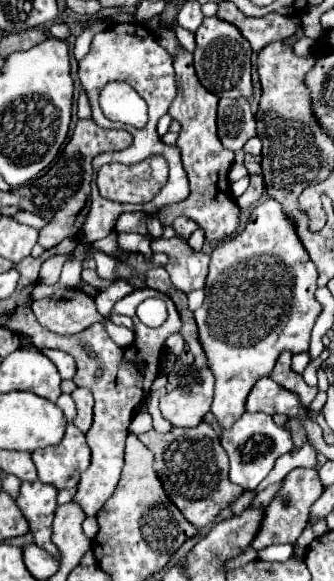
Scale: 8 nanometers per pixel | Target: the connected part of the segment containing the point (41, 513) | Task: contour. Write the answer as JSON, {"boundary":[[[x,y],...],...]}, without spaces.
{"boundary":[[[32,481],[32,483],[22,483],[20,495],[16,499],[16,505],[20,507],[22,515],[26,517],[30,525],[30,533],[34,537],[34,543],[42,549],[46,549],[52,557],[60,561],[60,553],[56,545],[50,541],[52,533],[52,519],[54,519],[54,509],[56,509],[56,495],[58,491],[52,485]]]}

